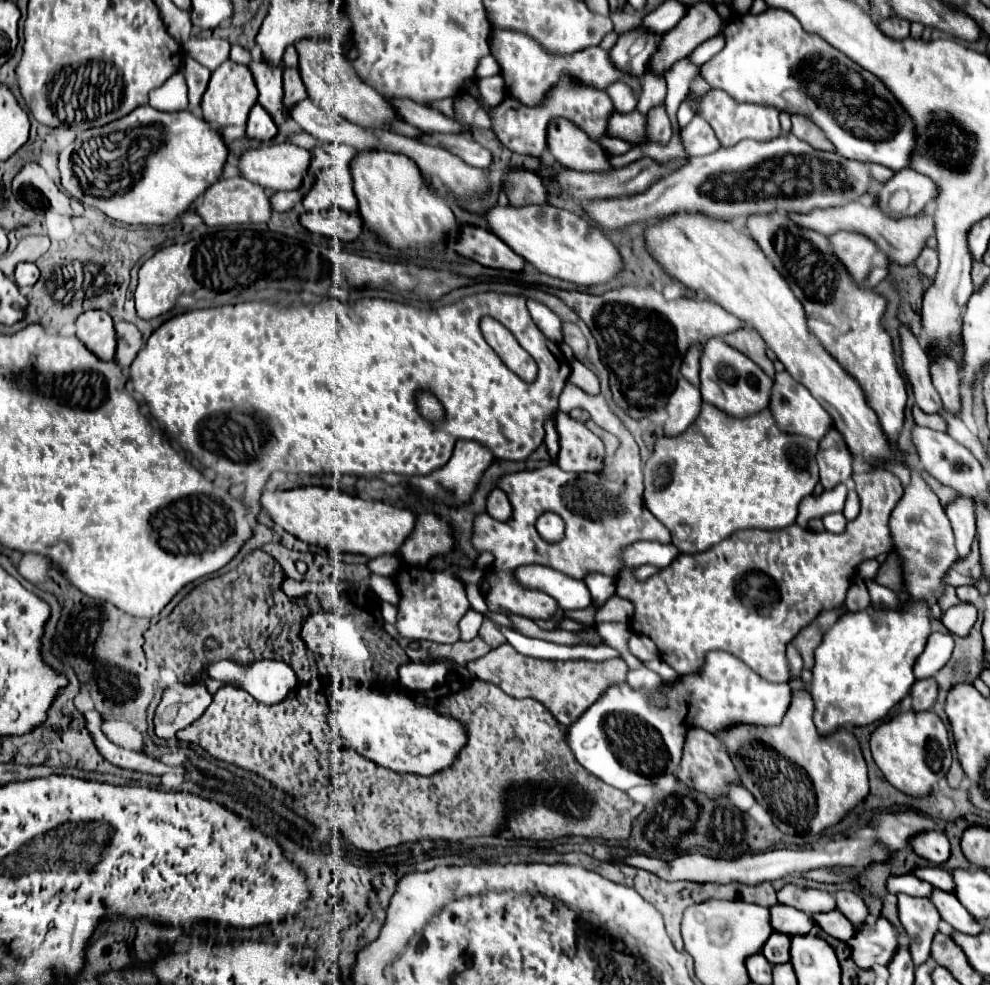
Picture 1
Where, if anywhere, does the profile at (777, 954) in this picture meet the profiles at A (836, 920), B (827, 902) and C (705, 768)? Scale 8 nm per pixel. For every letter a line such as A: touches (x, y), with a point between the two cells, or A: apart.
A: apart
B: apart
C: apart

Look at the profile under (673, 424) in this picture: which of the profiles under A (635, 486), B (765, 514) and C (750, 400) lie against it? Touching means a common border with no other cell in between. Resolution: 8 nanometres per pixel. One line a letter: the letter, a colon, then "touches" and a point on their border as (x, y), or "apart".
A: apart
B: touches (689, 425)
C: touches (700, 394)

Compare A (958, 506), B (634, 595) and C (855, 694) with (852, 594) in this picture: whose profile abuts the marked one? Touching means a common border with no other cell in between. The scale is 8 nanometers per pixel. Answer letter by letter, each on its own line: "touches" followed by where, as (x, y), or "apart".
A: apart
B: touches (848, 588)
C: touches (859, 610)

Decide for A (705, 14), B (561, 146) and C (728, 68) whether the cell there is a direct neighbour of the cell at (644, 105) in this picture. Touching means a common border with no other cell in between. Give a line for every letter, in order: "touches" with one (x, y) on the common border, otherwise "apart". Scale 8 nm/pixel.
A: touches (654, 70)
B: apart
C: apart

